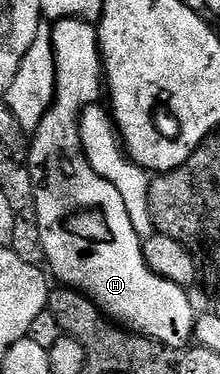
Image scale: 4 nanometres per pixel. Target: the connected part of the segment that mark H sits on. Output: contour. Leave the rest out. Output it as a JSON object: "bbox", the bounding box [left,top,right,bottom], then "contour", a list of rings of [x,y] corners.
{"bbox":[28,17,195,350],"contour":[[[63,17],[60,21],[52,22],[51,28],[51,54],[57,85],[51,94],[53,102],[49,110],[42,115],[37,130],[31,133],[28,142],[33,206],[37,212],[37,230],[41,236],[39,249],[45,252],[49,260],[48,272],[54,278],[57,276],[62,286],[84,293],[106,317],[124,328],[158,341],[166,350],[184,350],[194,340],[195,312],[185,294],[188,292],[182,286],[151,272],[145,262],[143,240],[135,233],[131,215],[127,215],[127,203],[123,203],[123,195],[119,195],[119,191],[115,191],[107,179],[98,175],[96,168],[85,158],[85,150],[81,147],[81,114],[90,105],[98,104],[103,97],[103,66],[101,47],[97,44],[97,25],[82,21],[79,17]]]}

